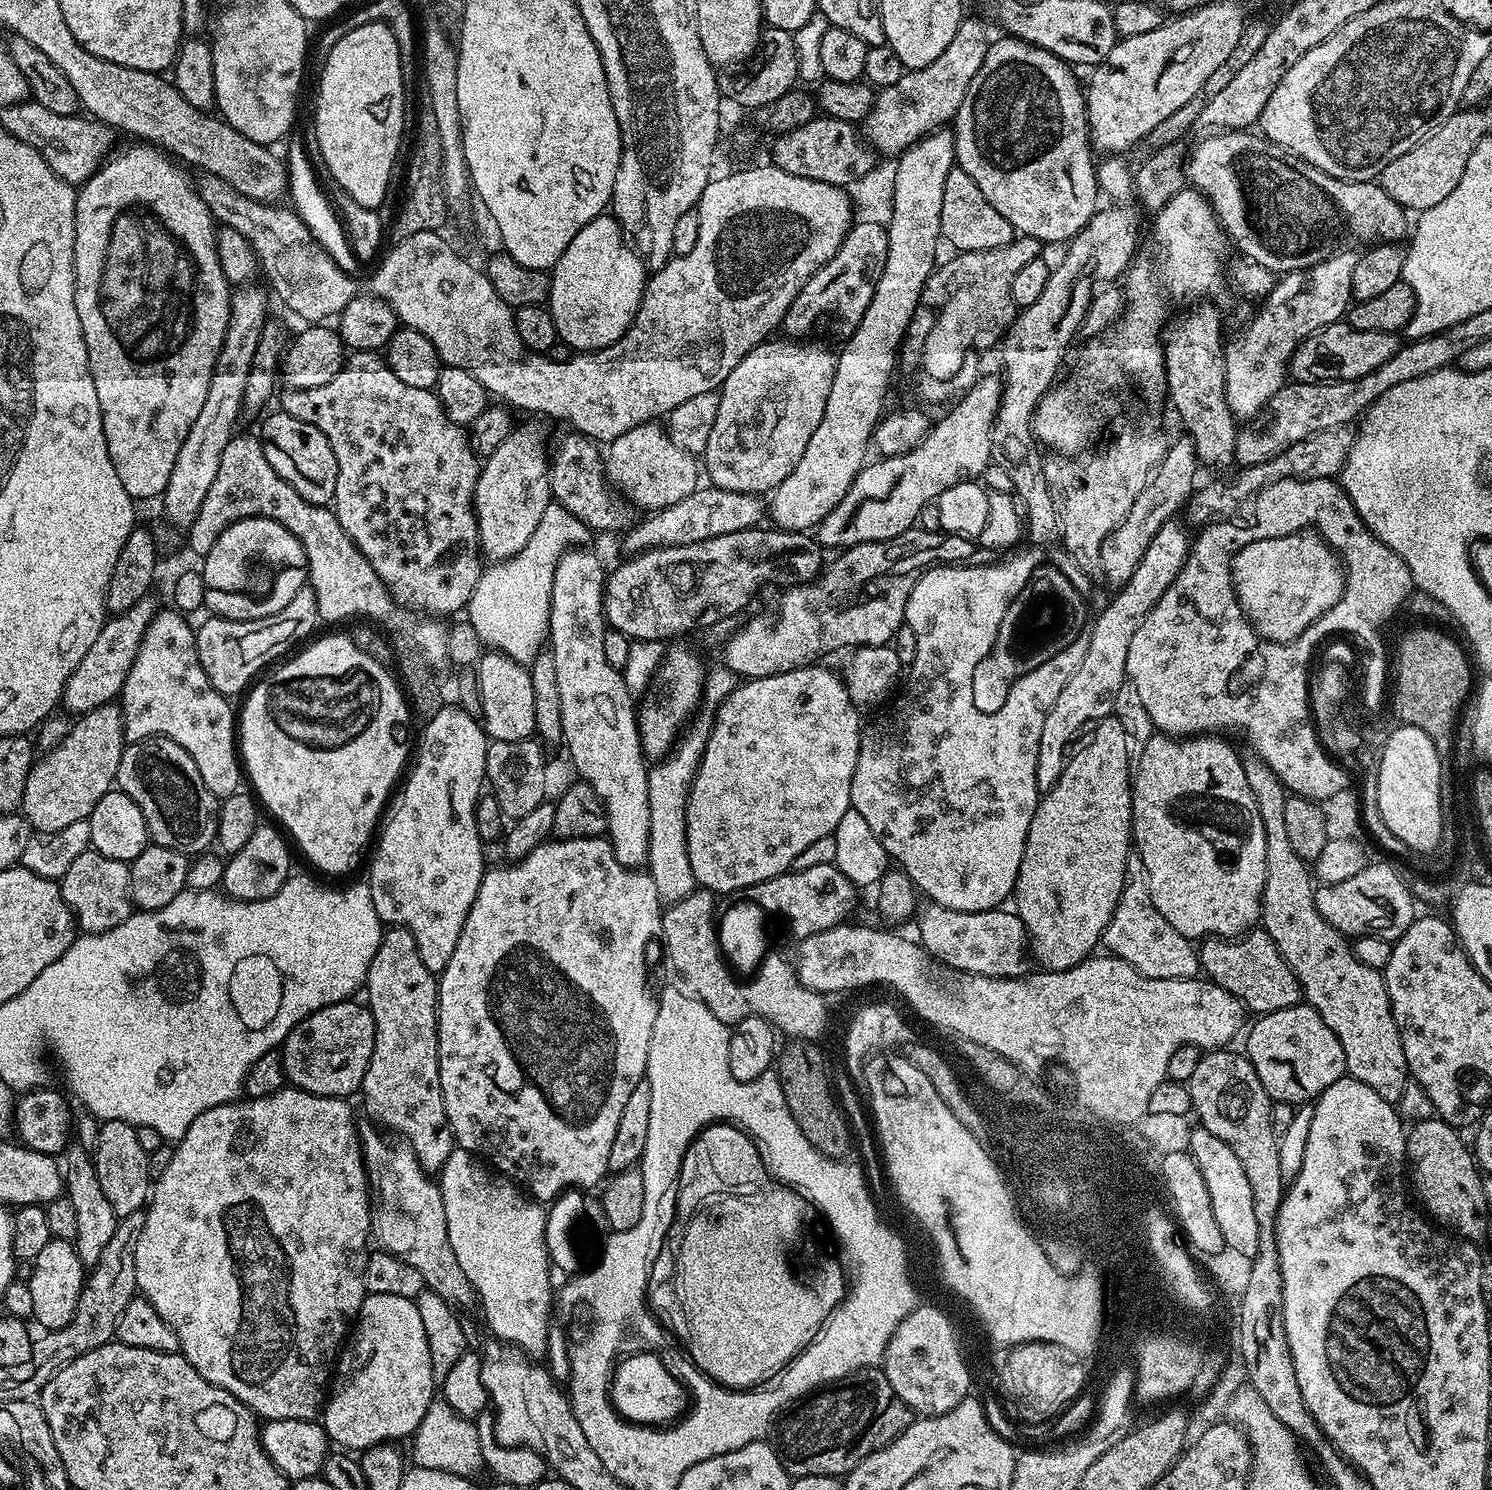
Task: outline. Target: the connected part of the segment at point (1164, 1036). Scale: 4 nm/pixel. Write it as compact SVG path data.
M845 922L839 924L837 928L827 928L821 932L814 933L812 936L805 936L799 941L800 949L796 952L796 960L794 956L794 967L796 969L796 977L807 988L821 994L829 994L828 992L844 992L847 988L864 988L867 984L885 984L886 987L893 988L896 992L901 992L904 995L905 1002L926 1023L933 1024L936 1028L949 1028L950 1031L957 1032L957 1037L960 1040L978 1042L982 1046L986 1046L990 1050L1002 1054L1002 1058L1016 1063L1022 1070L1028 1073L1039 1074L1038 1072L1042 1071L1051 1060L1057 1060L1058 1063L1065 1064L1068 1067L1069 1074L1072 1075L1073 1082L1076 1083L1076 1091L1074 1091L1075 1098L1082 1099L1087 1107L1092 1108L1093 1112L1099 1112L1102 1116L1107 1116L1108 1119L1140 1121L1143 1118L1148 1110L1150 1094L1158 1087L1158 1082L1168 1079L1170 1058L1174 1055L1174 1050L1178 1050L1178 1046L1193 1044L1195 1048L1201 1050L1220 1050L1225 1046L1231 1045L1228 1043L1235 1038L1236 1031L1240 1027L1242 1027L1241 1029L1245 1027L1244 1016L1246 1017L1246 1009L1244 1005L1241 1004L1237 996L1230 994L1226 990L1222 990L1222 986L1212 983L1207 978L1193 978L1190 980L1146 978L1138 969L1131 968L1127 962L1119 960L1117 956L1111 954L1103 954L1104 956L1093 954L1088 959L1083 960L1082 963L1075 964L1073 968L1068 968L1064 972L1040 970L1037 971L1037 976L1029 974L1027 976L1015 976L1014 978L956 974L951 977L953 980L939 980L936 977L935 970L937 971L937 969L934 967L933 961L915 939L903 940L902 937L895 936L892 932L883 932L880 928L863 928L860 924L852 923Z

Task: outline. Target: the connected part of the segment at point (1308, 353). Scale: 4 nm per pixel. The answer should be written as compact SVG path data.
M1347 322L1331 324L1308 336L1292 356L1290 376L1302 384L1325 384L1339 380L1357 380L1382 366L1402 347L1397 333L1378 330L1354 330Z

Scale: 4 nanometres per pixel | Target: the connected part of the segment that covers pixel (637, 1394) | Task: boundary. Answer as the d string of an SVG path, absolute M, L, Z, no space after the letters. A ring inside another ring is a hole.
M636 1352L633 1356L626 1356L615 1365L612 1373L610 1395L616 1411L625 1420L641 1426L664 1426L679 1421L690 1404L685 1385L681 1381L679 1384L675 1374L652 1352Z

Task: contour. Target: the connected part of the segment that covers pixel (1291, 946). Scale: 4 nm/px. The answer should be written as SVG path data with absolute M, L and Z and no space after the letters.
M1248 754L1243 761L1246 782L1250 782L1254 802L1258 802L1258 814L1262 814L1262 830L1266 830L1266 882L1260 899L1259 923L1278 946L1290 970L1294 970L1303 999L1318 1010L1322 1022L1326 1022L1326 1026L1334 1030L1338 1042L1342 1042L1347 1075L1358 1082L1366 1082L1374 1094L1399 1101L1410 1077L1400 1031L1392 1017L1384 973L1362 963L1342 933L1318 914L1316 888L1309 865L1294 854L1286 831L1288 796L1284 783L1259 756Z

